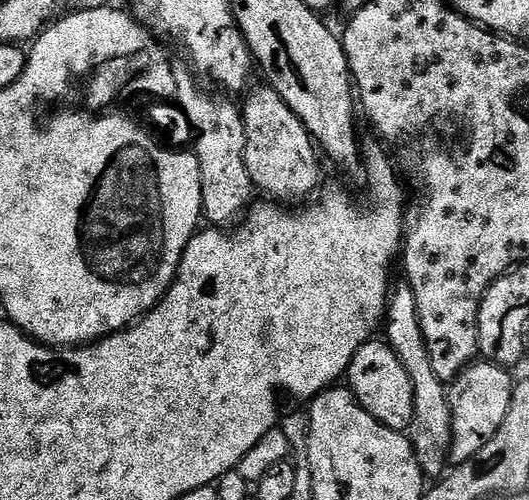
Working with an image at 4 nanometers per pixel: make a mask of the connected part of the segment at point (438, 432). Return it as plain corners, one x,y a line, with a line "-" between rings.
406,281
396,282
390,292
385,320
386,331
385,341
391,346
393,353
397,353
397,361
401,361
407,381
411,384
411,420
405,434
424,476
442,476
448,466
451,449
451,406
447,400
444,380
439,379
433,373
433,367
429,365
428,349
417,313
417,297

